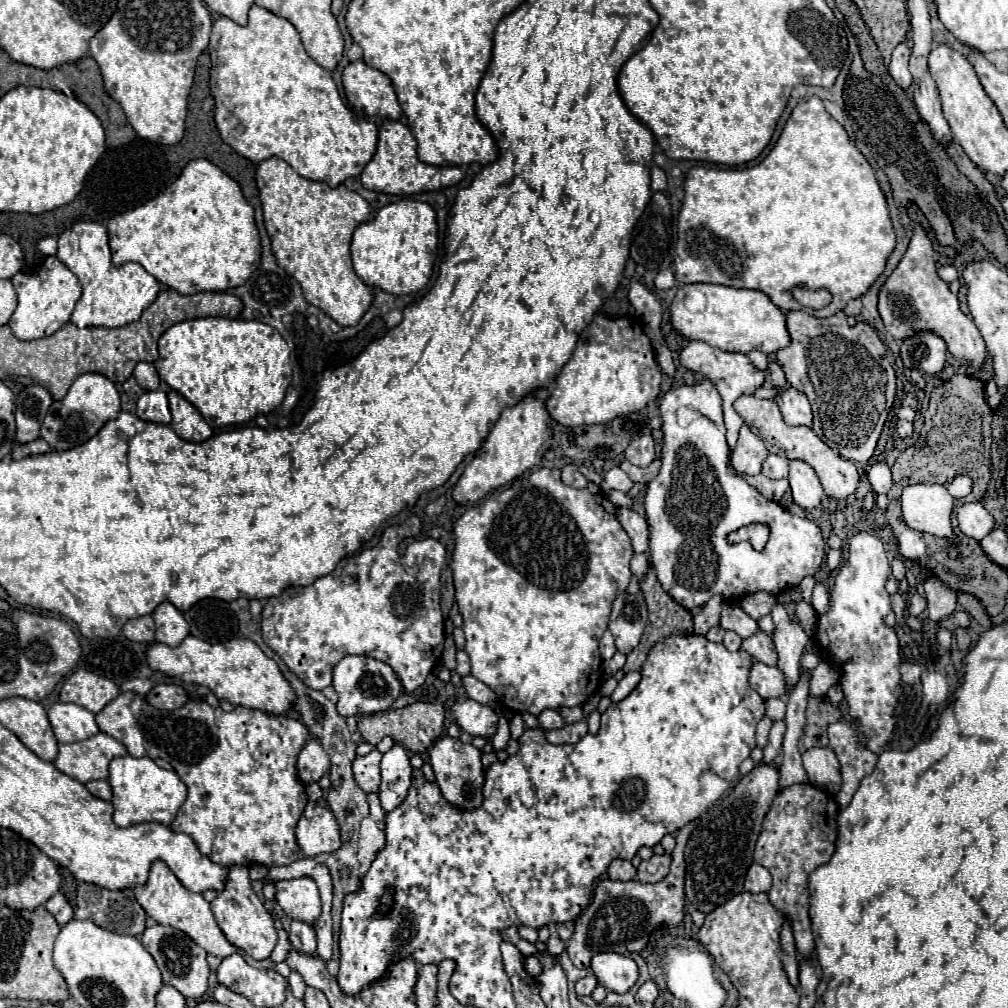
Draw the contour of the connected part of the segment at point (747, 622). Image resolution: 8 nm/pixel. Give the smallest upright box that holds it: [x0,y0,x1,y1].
[720,602,758,638]

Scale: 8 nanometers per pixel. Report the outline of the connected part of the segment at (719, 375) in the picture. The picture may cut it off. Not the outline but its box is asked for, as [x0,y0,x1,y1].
[680,340,766,446]

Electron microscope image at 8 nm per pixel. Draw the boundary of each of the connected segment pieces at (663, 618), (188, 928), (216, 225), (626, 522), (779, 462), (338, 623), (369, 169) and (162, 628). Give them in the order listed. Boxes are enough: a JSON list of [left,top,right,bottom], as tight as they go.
[[622,564,694,674],[134,860,290,978],[108,160,262,294],[618,508,648,554],[762,454,788,480],[262,516,424,690],[360,120,464,196],[152,602,188,646]]

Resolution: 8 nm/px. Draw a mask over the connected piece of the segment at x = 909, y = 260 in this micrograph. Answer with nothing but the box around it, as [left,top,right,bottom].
[878,226,988,370]

